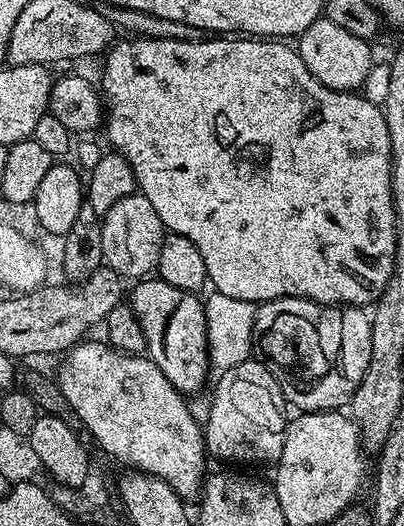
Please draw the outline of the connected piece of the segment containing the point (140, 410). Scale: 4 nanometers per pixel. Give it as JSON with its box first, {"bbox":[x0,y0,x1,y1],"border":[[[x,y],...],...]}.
{"bbox":[57,340,209,499],"border":[[[103,340],[87,341],[76,342],[62,355],[63,367],[57,375],[60,391],[65,394],[71,411],[79,417],[82,429],[87,429],[95,437],[96,444],[109,457],[124,462],[124,467],[157,476],[165,480],[169,488],[177,491],[180,498],[194,499],[200,493],[209,458],[204,447],[204,427],[195,417],[192,407],[187,407],[188,399],[180,394],[179,389],[169,380],[169,376],[165,376],[165,372],[157,368],[150,356],[125,354]]]}

